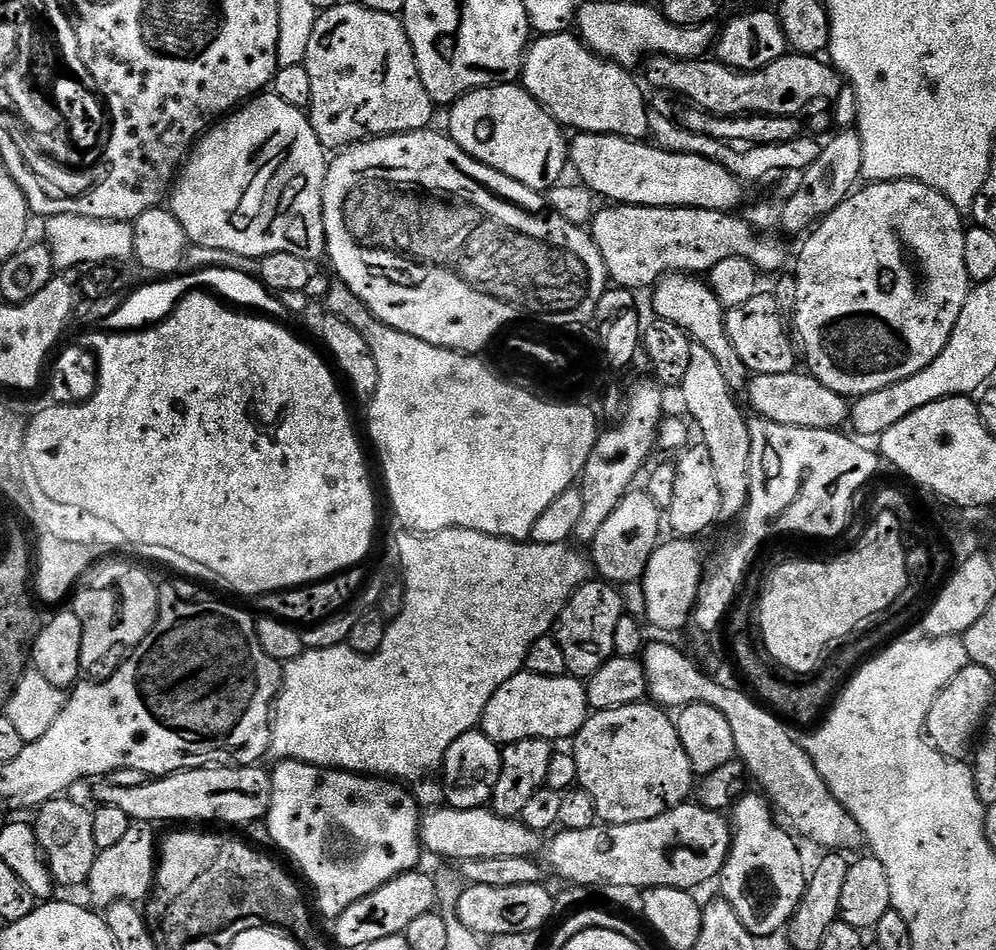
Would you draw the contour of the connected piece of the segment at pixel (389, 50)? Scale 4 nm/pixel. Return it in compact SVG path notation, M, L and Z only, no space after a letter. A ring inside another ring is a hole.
M342 2L333 8L323 9L317 15L314 34L310 34L310 46L306 50L303 66L306 74L310 74L312 95L306 115L325 150L343 150L350 144L359 144L377 136L422 132L431 125L428 123L432 120L434 105L430 94L426 94L426 86L422 86L412 43L400 16L364 8L359 2Z

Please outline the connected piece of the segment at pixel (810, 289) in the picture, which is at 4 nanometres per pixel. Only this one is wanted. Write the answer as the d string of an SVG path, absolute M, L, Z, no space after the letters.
M881 180L853 191L848 199L815 225L814 231L807 237L804 249L800 252L800 261L796 264L796 332L802 356L808 359L807 371L815 376L822 386L834 390L845 398L859 398L874 390L882 390L894 382L902 382L910 378L910 374L918 374L946 346L954 326L958 322L958 314L962 314L962 306L966 306L966 298L970 291L970 281L966 270L966 223L965 217L938 190L913 180Z

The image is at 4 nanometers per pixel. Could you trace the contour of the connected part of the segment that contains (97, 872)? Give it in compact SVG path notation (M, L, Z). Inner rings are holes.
M133 823L123 835L122 842L97 851L96 861L90 870L86 885L86 891L92 895L91 903L97 909L107 910L115 900L141 902L140 900L149 899L158 863L158 840L152 837L152 832L154 828L151 824Z

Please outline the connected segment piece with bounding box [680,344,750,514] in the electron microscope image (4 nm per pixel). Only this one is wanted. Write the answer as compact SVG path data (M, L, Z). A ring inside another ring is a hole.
M692 344L690 366L680 381L687 410L702 432L702 443L710 450L714 478L717 479L721 507L728 513L743 513L749 494L750 434L747 417L740 412L735 395L723 377L718 362L704 346Z

